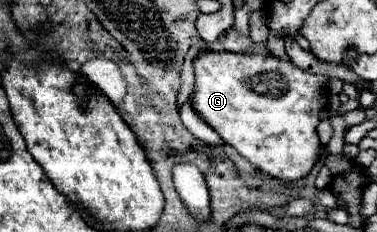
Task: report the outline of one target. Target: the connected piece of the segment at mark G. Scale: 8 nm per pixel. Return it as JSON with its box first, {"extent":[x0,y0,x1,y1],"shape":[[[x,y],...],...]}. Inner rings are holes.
{"extent":[191,51,327,181],"shape":[[[203,51],[199,53],[195,59],[193,59],[193,71],[195,71],[195,87],[193,87],[193,93],[191,93],[191,105],[195,109],[195,113],[199,113],[199,117],[209,125],[213,127],[221,139],[231,145],[233,149],[239,151],[239,155],[243,155],[255,169],[271,175],[271,177],[277,177],[277,179],[283,179],[283,181],[293,181],[293,179],[301,179],[305,177],[313,163],[319,159],[319,137],[317,137],[317,123],[321,121],[319,117],[319,111],[327,105],[327,77],[325,75],[311,75],[311,73],[305,73],[301,71],[299,67],[295,67],[293,63],[287,63],[287,61],[281,61],[273,55],[245,55],[245,53],[231,53],[231,51]]]}

